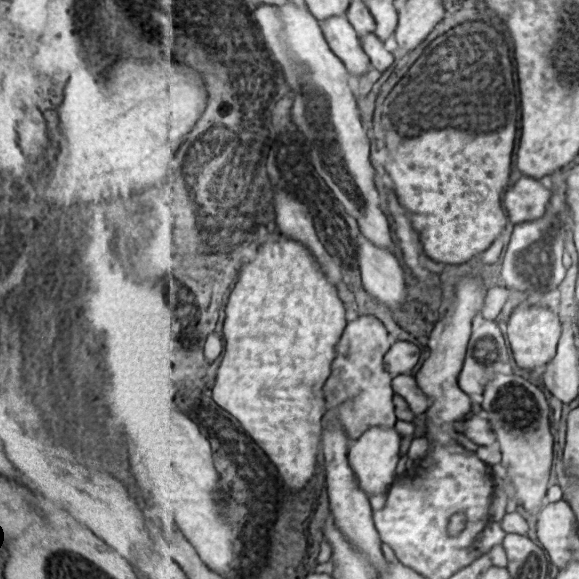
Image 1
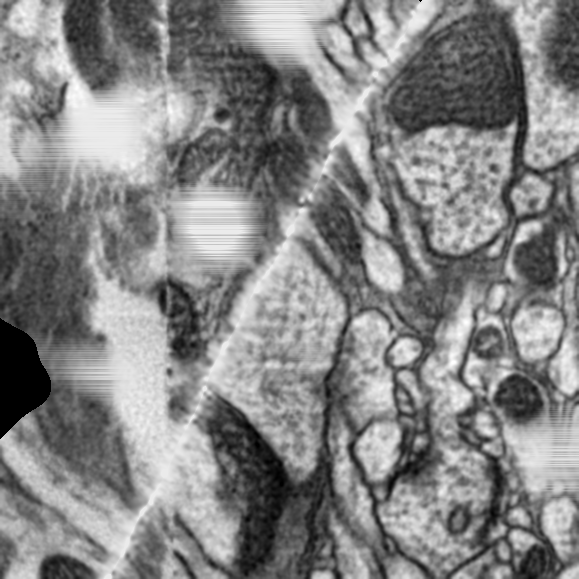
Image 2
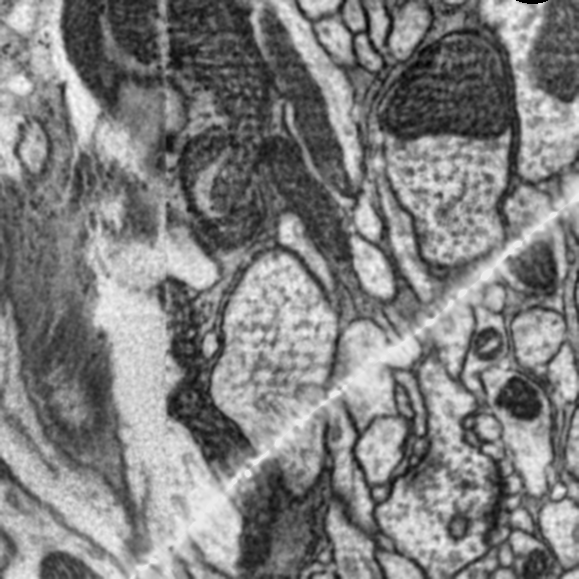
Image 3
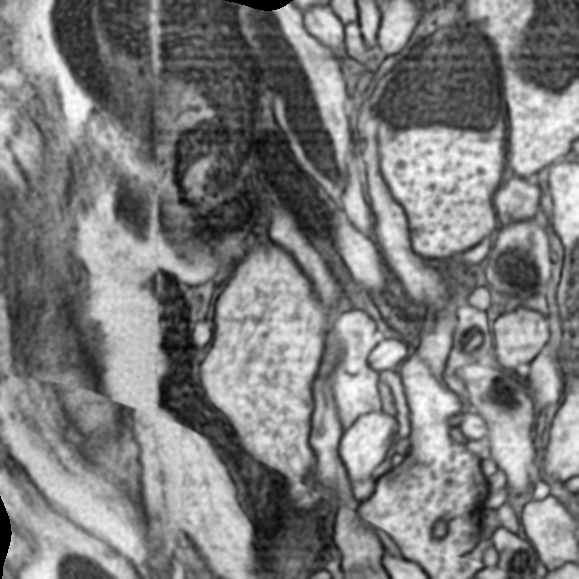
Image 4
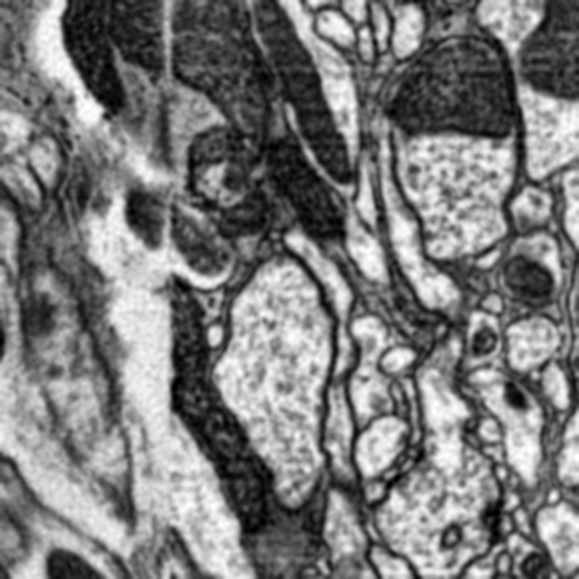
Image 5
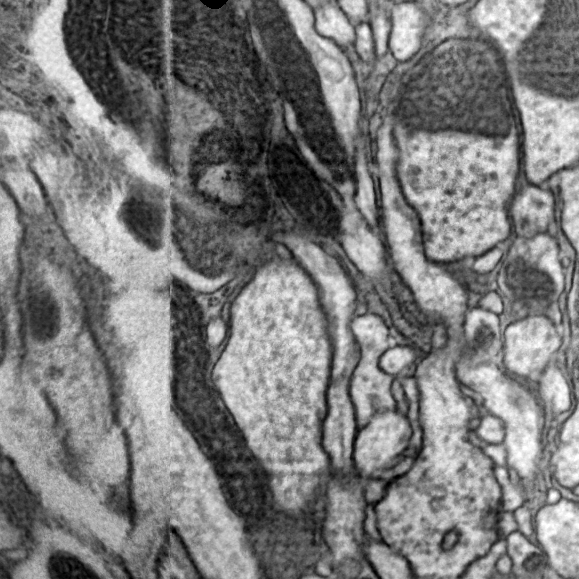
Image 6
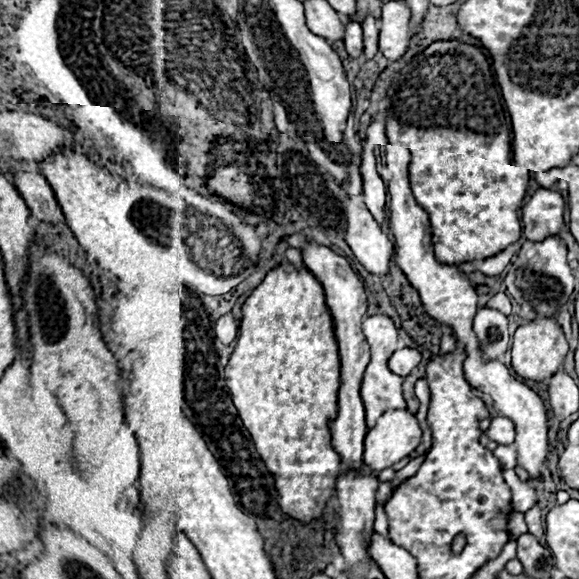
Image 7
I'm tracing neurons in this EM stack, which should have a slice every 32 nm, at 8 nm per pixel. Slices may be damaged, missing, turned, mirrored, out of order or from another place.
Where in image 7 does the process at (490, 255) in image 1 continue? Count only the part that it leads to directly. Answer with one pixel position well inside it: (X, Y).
(492, 266)

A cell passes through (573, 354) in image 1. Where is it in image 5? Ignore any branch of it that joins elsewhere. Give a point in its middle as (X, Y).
(556, 387)

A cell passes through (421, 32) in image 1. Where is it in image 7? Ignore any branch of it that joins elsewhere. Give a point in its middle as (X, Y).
(395, 37)

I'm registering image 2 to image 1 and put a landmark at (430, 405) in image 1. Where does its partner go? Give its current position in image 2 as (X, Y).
(433, 399)

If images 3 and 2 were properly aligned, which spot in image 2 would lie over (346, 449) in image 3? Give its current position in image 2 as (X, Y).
(345, 446)

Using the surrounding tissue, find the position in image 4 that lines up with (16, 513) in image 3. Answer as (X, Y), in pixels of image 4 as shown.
(33, 514)

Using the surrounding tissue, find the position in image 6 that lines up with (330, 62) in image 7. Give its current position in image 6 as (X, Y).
(339, 63)

